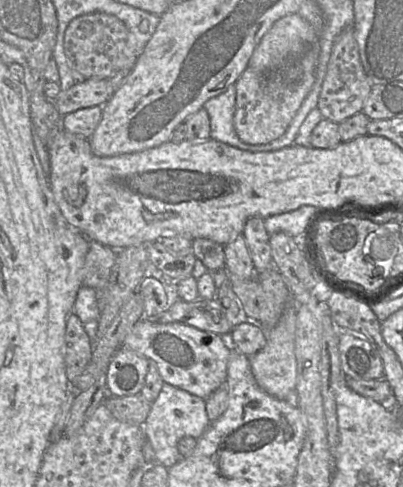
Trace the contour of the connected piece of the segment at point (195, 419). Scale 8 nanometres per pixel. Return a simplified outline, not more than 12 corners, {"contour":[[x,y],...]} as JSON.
{"contour":[[164,383],[143,424],[156,462],[210,424],[206,400]]}

